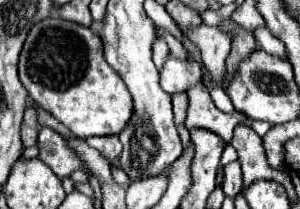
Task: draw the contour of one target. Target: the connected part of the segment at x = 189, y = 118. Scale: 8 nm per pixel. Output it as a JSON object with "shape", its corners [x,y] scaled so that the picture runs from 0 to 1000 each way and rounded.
{"shape":[[[660,397],[647,426],[627,435],[627,541],[620,541],[620,617],[693,617],[707,636],[720,636],[727,656],[740,656],[753,684],[767,684],[773,646],[780,646],[780,608],[793,579],[813,579],[820,560],[807,541],[780,541],[780,550],[753,550],[740,541],[707,464],[693,455],[687,416],[673,397]]]}

